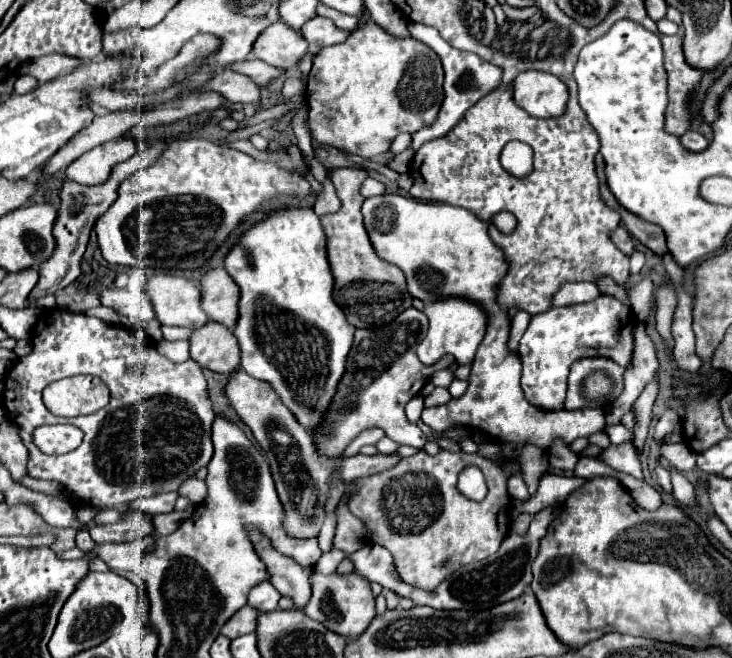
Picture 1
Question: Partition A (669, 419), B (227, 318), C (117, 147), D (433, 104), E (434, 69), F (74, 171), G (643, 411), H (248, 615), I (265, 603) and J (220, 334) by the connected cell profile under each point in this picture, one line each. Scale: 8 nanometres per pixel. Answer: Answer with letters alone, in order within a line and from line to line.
A
B
C F
D E
G
H
I
J

